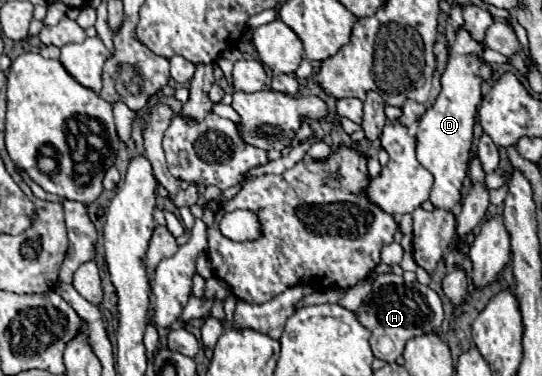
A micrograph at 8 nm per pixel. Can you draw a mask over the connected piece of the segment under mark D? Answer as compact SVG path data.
M464 26L456 32L450 44L448 66L440 78L442 90L436 102L420 118L420 126L416 134L418 140L416 158L434 176L434 188L430 200L436 208L452 210L454 204L460 200L460 186L466 178L468 162L474 146L474 118L476 118L476 108L482 102L482 82L492 78L494 74L490 64L482 58L484 48L486 48L484 42L476 42Z

